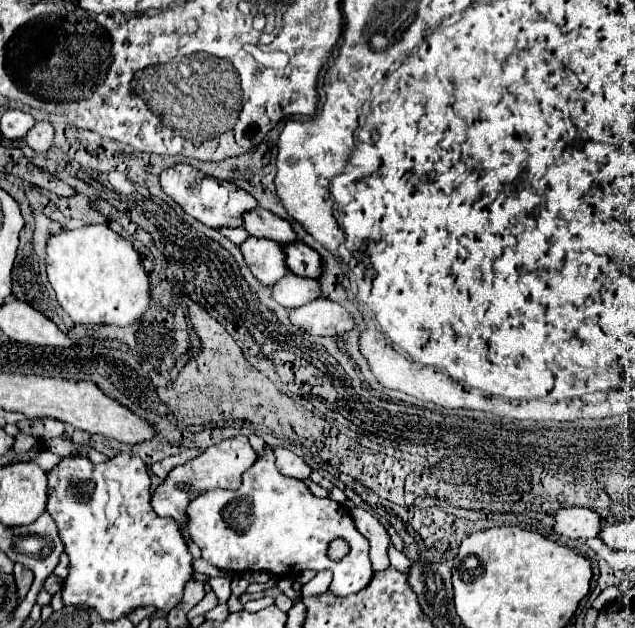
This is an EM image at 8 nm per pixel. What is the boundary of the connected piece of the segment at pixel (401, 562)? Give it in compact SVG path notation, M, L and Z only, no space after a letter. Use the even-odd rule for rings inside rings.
M395 546L389 548L389 560L391 560L391 566L401 570L401 572L409 572L409 568L413 566L413 560L409 560L405 554L401 554L399 550L395 550Z

